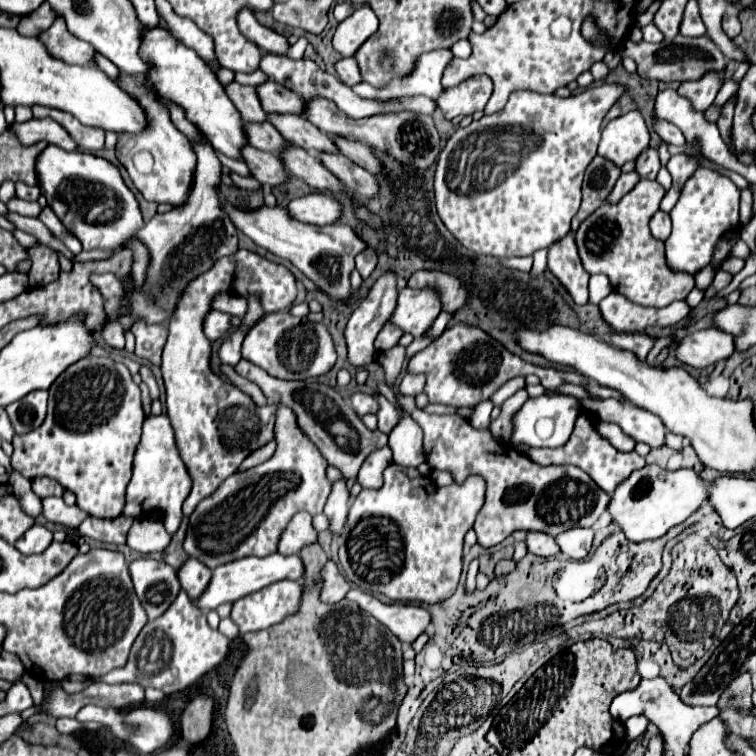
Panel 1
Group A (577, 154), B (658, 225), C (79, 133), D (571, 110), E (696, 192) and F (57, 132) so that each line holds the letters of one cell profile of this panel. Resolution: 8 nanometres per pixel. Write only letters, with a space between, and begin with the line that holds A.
A D
B
C
E
F

